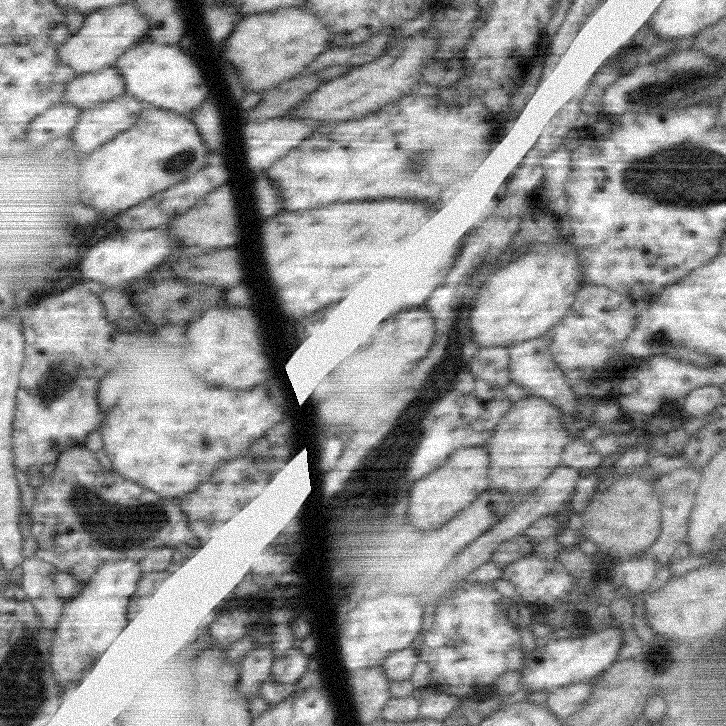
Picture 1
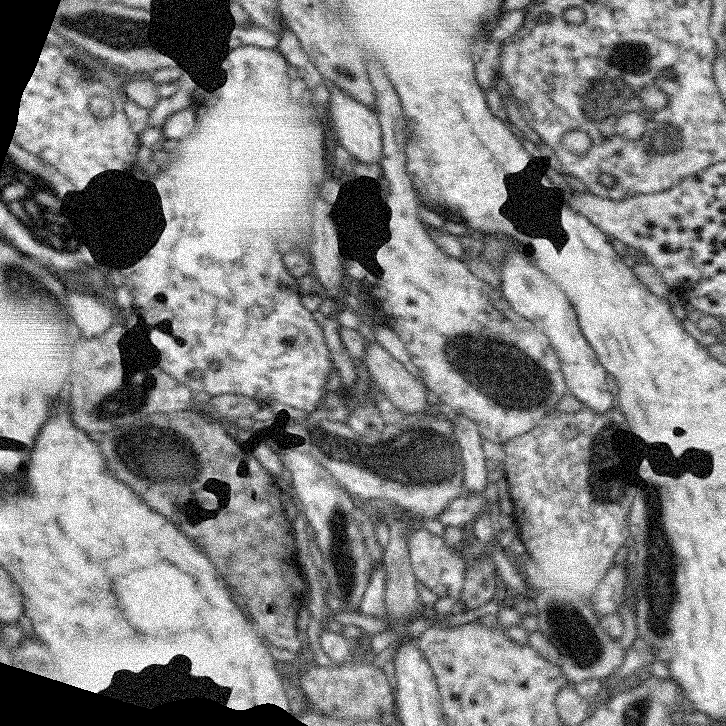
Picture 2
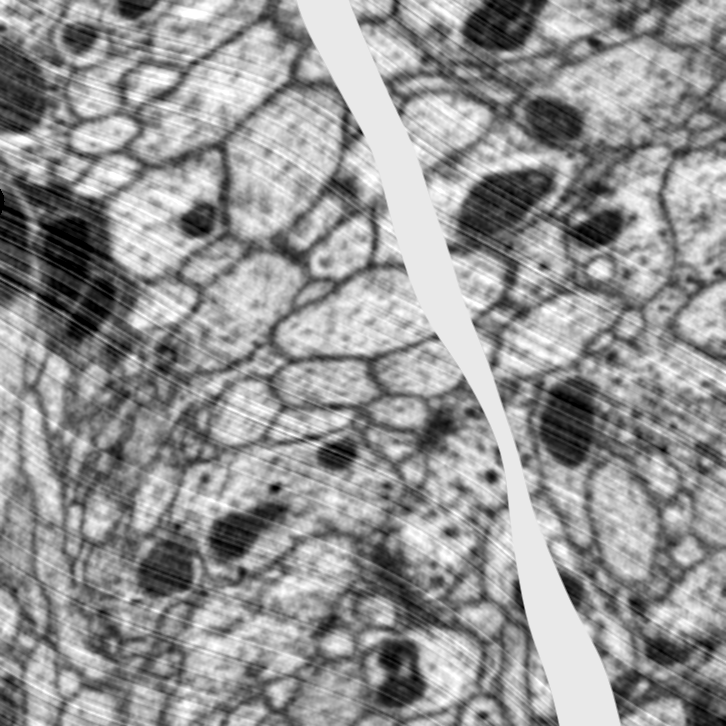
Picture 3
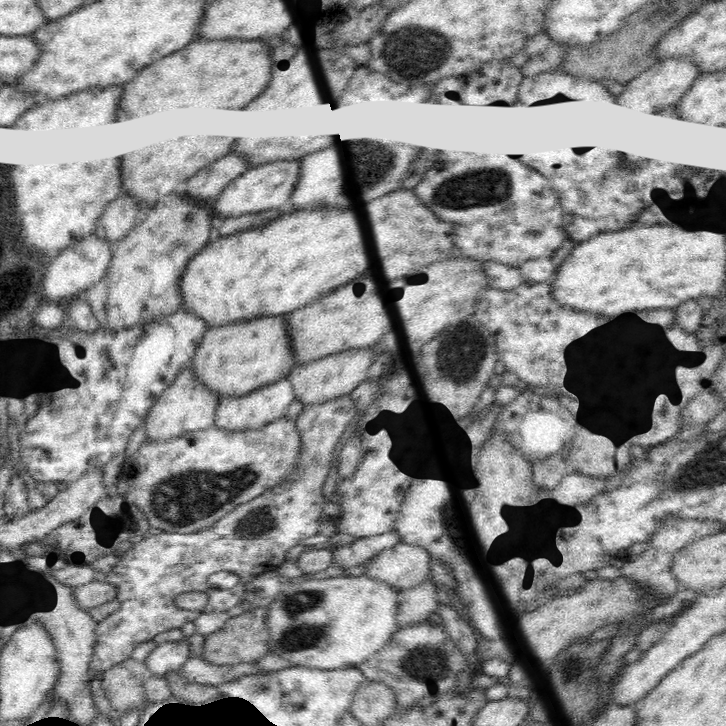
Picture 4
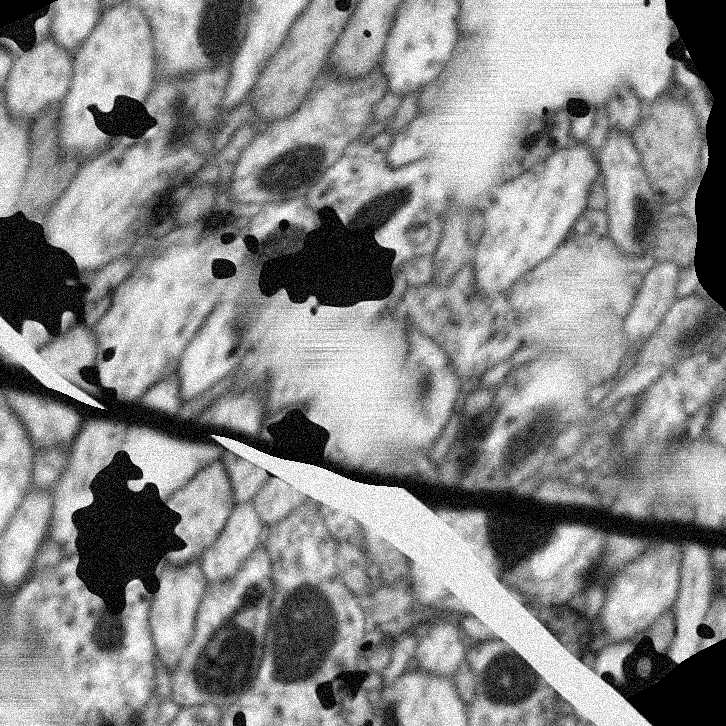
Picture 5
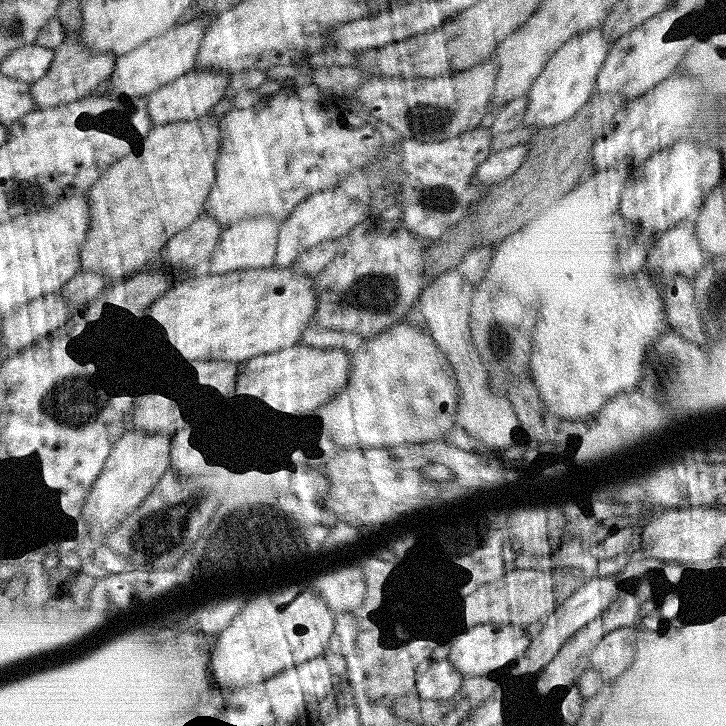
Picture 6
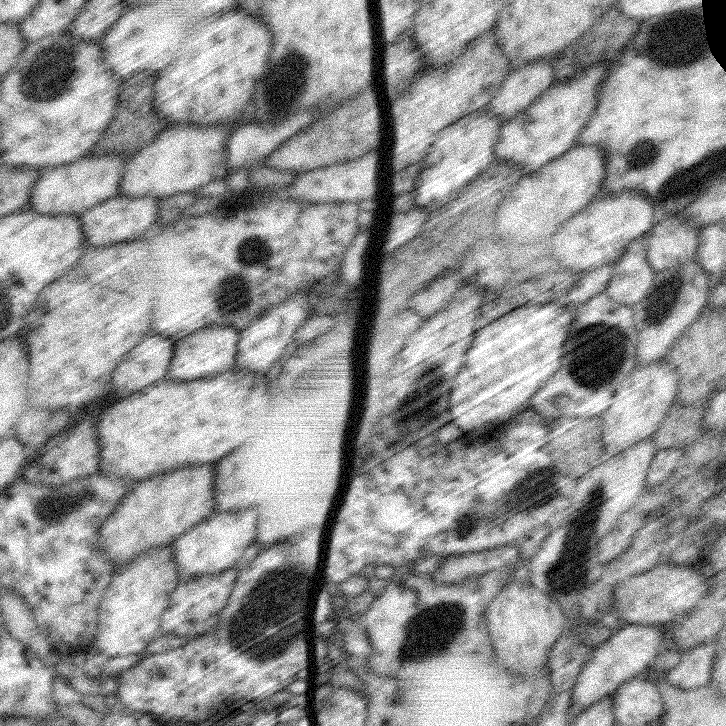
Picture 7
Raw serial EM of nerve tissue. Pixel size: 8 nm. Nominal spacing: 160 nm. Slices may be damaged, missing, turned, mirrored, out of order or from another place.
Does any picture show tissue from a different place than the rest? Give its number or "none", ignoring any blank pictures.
2

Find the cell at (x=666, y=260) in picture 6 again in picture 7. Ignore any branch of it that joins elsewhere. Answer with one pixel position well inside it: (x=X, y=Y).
(x=595, y=282)

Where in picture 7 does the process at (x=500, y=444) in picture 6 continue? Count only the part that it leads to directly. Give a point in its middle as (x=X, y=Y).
(x=402, y=326)

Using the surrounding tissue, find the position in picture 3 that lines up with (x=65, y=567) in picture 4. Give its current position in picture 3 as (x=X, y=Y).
(x=113, y=648)

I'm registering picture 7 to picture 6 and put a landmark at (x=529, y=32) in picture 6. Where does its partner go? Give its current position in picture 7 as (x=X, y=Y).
(x=433, y=76)

